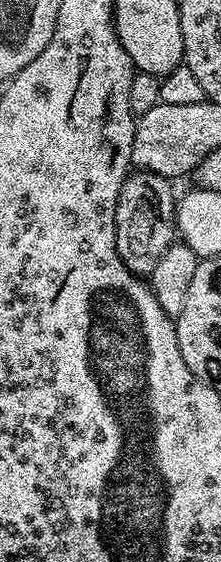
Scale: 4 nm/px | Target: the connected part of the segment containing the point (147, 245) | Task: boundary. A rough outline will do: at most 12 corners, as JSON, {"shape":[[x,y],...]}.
{"shape":[[126,174],[115,240],[133,274],[155,272],[178,237],[174,183]]}

